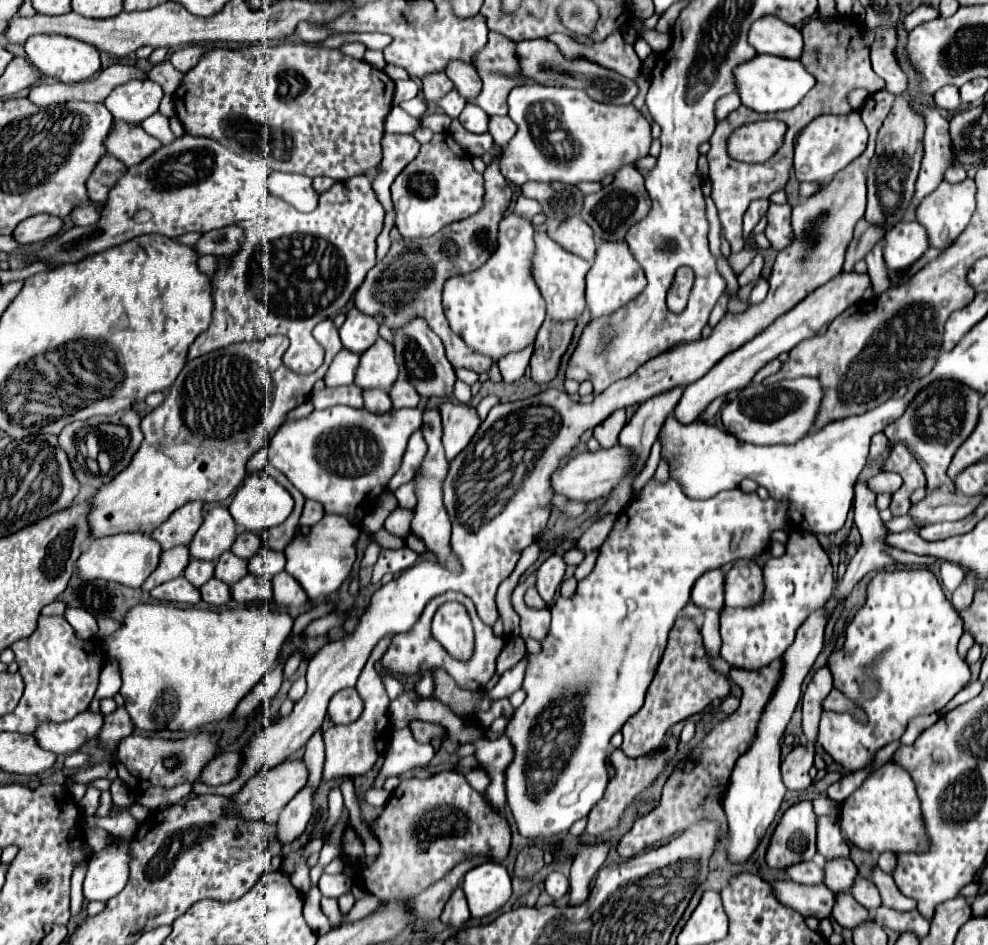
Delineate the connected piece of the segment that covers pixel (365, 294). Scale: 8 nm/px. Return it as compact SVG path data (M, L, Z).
M497 161L487 167L483 173L485 177L485 207L465 219L451 223L449 227L443 227L435 235L427 239L403 239L401 251L389 261L389 253L367 273L365 283L355 293L355 307L371 315L379 325L387 325L389 329L397 331L405 327L409 321L421 317L427 321L427 325L443 339L445 349L447 349L447 359L449 363L457 367L467 367L477 373L489 371L493 365L493 359L487 355L481 355L473 351L471 347L465 345L465 341L455 335L449 327L449 321L443 313L441 305L441 295L443 295L443 285L447 279L455 275L467 275L475 269L479 269L495 251L497 237L499 237L499 223L509 207L511 201L511 189L505 181L505 177L499 171Z

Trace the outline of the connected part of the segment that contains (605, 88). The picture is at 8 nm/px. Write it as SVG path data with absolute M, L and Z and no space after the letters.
M543 39L517 43L515 55L517 55L519 67L521 67L521 71L525 71L525 75L533 75L533 79L541 79L541 83L549 81L549 79L557 79L557 81L561 81L567 87L581 87L597 103L631 105L633 99L639 93L639 87L631 79L625 79L625 77L617 75L615 71L609 71L605 67L597 67L597 65L593 65L589 61L567 61L567 59L561 59L561 55L557 55L557 47L553 47L553 43L545 43Z

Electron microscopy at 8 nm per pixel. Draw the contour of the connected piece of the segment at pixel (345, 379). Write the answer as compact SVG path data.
M343 349L333 363L329 365L325 373L325 385L327 387L339 387L339 385L351 385L355 379L355 371L359 367L359 355Z

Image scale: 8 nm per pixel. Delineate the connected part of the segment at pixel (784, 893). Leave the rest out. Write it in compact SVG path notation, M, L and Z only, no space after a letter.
M775 881L775 895L781 897L781 903L793 907L805 917L829 919L837 901L837 895L829 891L827 885L813 885L805 887L793 881Z

